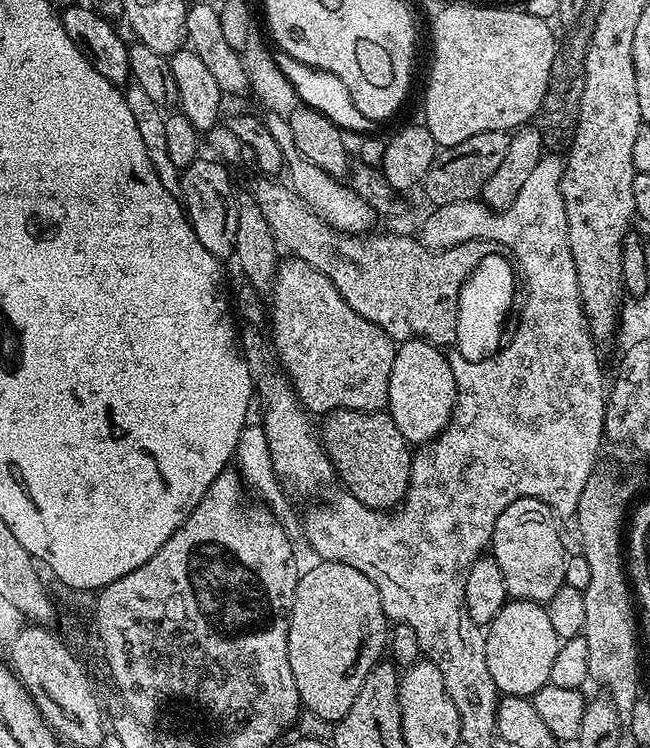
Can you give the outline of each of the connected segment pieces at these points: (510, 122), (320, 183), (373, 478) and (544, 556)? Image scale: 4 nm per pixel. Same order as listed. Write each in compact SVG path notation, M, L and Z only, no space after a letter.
M452 4L444 6L439 15L439 21L430 25L430 45L436 50L436 56L430 62L432 68L428 72L428 85L424 88L424 117L422 123L430 130L434 142L440 148L458 146L458 142L466 142L466 138L474 138L474 134L486 134L490 130L511 133L539 113L542 98L546 94L546 86L550 82L550 66L554 62L554 54L558 47L558 36L552 33L553 25L542 18L534 18L526 10L515 12L512 8L471 8L468 4Z
M267 111L262 119L270 134L274 135L278 148L282 150L288 175L290 174L290 178L288 178L289 187L293 188L295 193L318 213L328 225L344 235L365 235L368 231L371 231L373 229L371 226L376 221L375 212L370 205L358 196L350 184L342 181L339 177L330 175L328 171L322 170L321 167L314 166L312 162L302 156L294 144L294 134L291 133L291 126L285 118Z
M340 408L336 412L327 413L323 420L324 425L321 423L318 428L320 441L324 444L328 461L332 463L333 473L338 480L340 476L341 482L344 483L343 491L371 508L388 510L399 505L403 501L405 492L408 491L414 452L408 441L402 438L402 430L394 426L392 417L387 411L359 412Z
M518 498L498 518L490 545L490 555L502 569L509 597L547 602L564 583L566 553L560 541L557 521L538 498Z

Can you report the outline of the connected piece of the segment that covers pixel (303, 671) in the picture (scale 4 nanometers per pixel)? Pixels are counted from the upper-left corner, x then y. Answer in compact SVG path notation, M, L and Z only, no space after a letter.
M320 560L313 568L299 573L292 609L288 615L288 653L290 654L290 671L294 674L294 686L298 686L301 705L308 708L320 720L335 722L341 720L354 706L354 698L358 698L358 690L362 690L362 682L366 682L366 674L375 664L381 663L386 645L390 640L390 621L384 613L382 598L378 594L378 586L362 574L362 570L354 570L354 566L346 566L346 562Z

